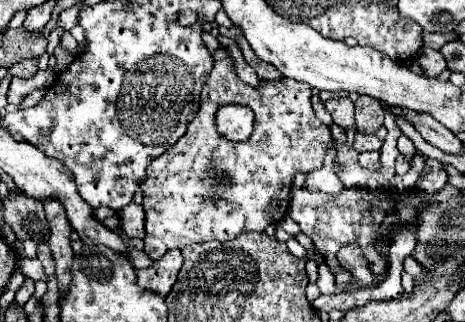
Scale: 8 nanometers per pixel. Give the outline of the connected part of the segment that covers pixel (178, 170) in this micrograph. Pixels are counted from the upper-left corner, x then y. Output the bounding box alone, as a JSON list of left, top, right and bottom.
[140,48,332,262]

